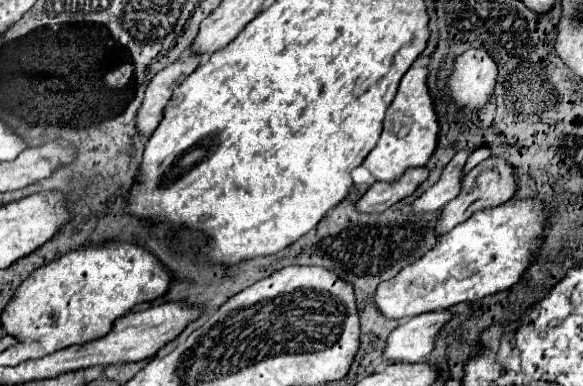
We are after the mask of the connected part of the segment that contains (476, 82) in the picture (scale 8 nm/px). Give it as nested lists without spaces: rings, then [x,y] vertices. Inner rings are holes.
[[[470,48],[454,58],[452,74],[446,80],[448,96],[458,108],[480,110],[492,98],[498,66],[486,50]]]

